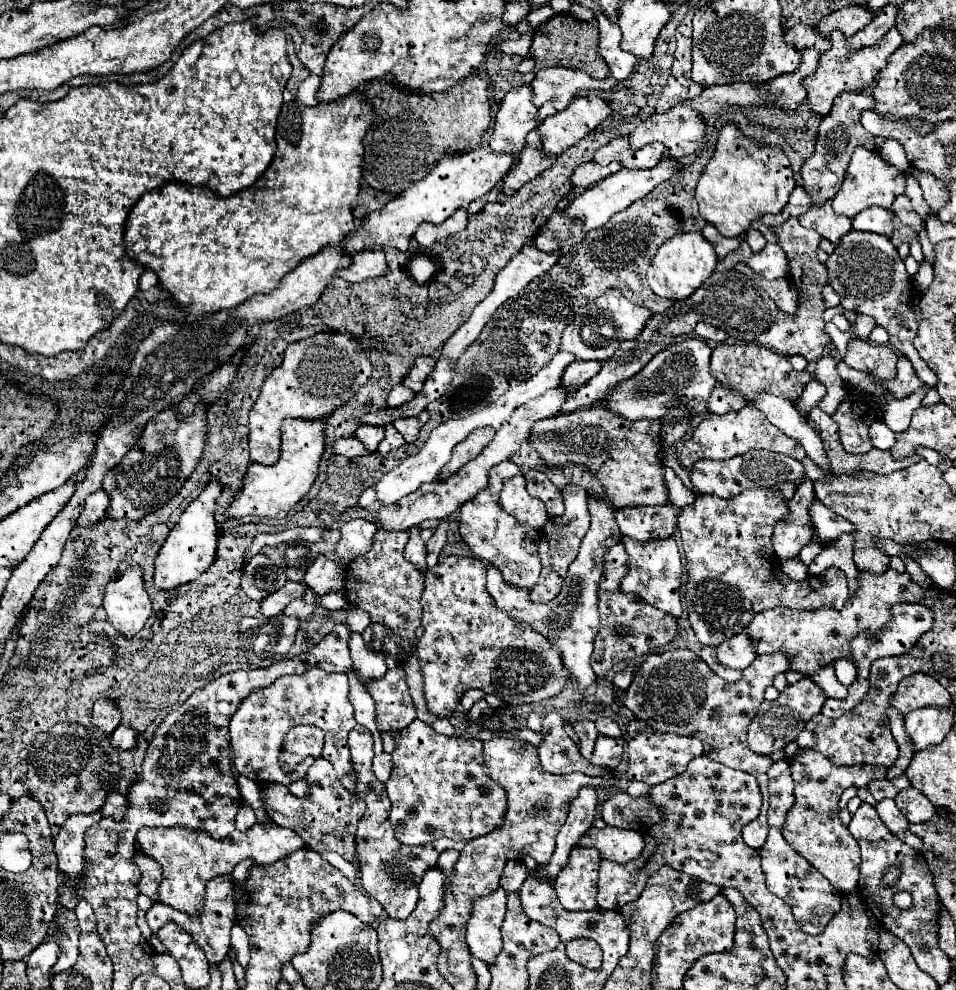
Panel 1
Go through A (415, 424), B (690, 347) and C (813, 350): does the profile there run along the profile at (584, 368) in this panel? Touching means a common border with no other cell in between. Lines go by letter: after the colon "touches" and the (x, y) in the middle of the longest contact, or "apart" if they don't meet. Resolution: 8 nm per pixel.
A: apart
B: apart
C: touches (588, 380)

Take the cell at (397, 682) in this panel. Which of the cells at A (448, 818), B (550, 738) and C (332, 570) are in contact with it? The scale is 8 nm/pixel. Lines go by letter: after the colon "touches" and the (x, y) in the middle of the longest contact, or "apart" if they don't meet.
A: touches (402, 728)
B: apart
C: apart

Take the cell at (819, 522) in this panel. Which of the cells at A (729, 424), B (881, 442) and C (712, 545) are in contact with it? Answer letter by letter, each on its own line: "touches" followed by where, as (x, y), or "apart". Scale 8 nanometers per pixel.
A: apart
B: apart
C: apart

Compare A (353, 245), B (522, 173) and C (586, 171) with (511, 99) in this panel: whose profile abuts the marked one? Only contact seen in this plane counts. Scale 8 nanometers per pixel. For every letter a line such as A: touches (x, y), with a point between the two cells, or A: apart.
A: touches (500, 151)
B: touches (524, 141)
C: apart

